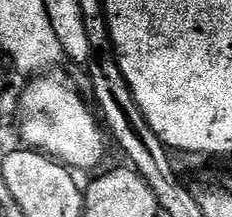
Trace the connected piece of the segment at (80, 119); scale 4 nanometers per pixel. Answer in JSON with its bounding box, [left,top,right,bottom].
[19,72,107,171]

